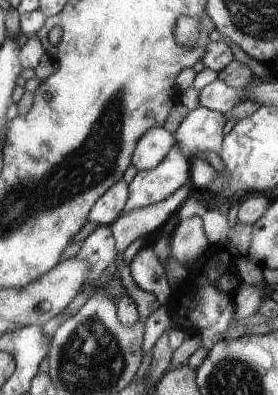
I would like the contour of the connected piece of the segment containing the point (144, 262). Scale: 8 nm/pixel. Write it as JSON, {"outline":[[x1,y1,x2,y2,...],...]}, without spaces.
{"outline":[[151,247,141,248,130,264,130,275,140,289,157,297,158,303,168,303,172,287,167,273]]}

